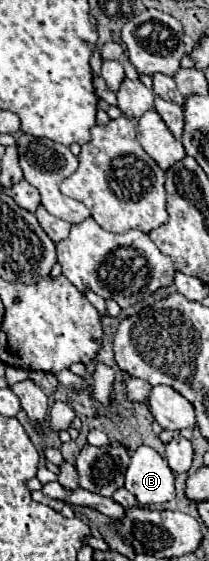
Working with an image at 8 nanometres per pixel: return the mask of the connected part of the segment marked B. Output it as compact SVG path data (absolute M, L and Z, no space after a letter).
M140 446L132 452L126 470L126 490L132 492L142 506L164 506L176 498L174 472L154 448Z

